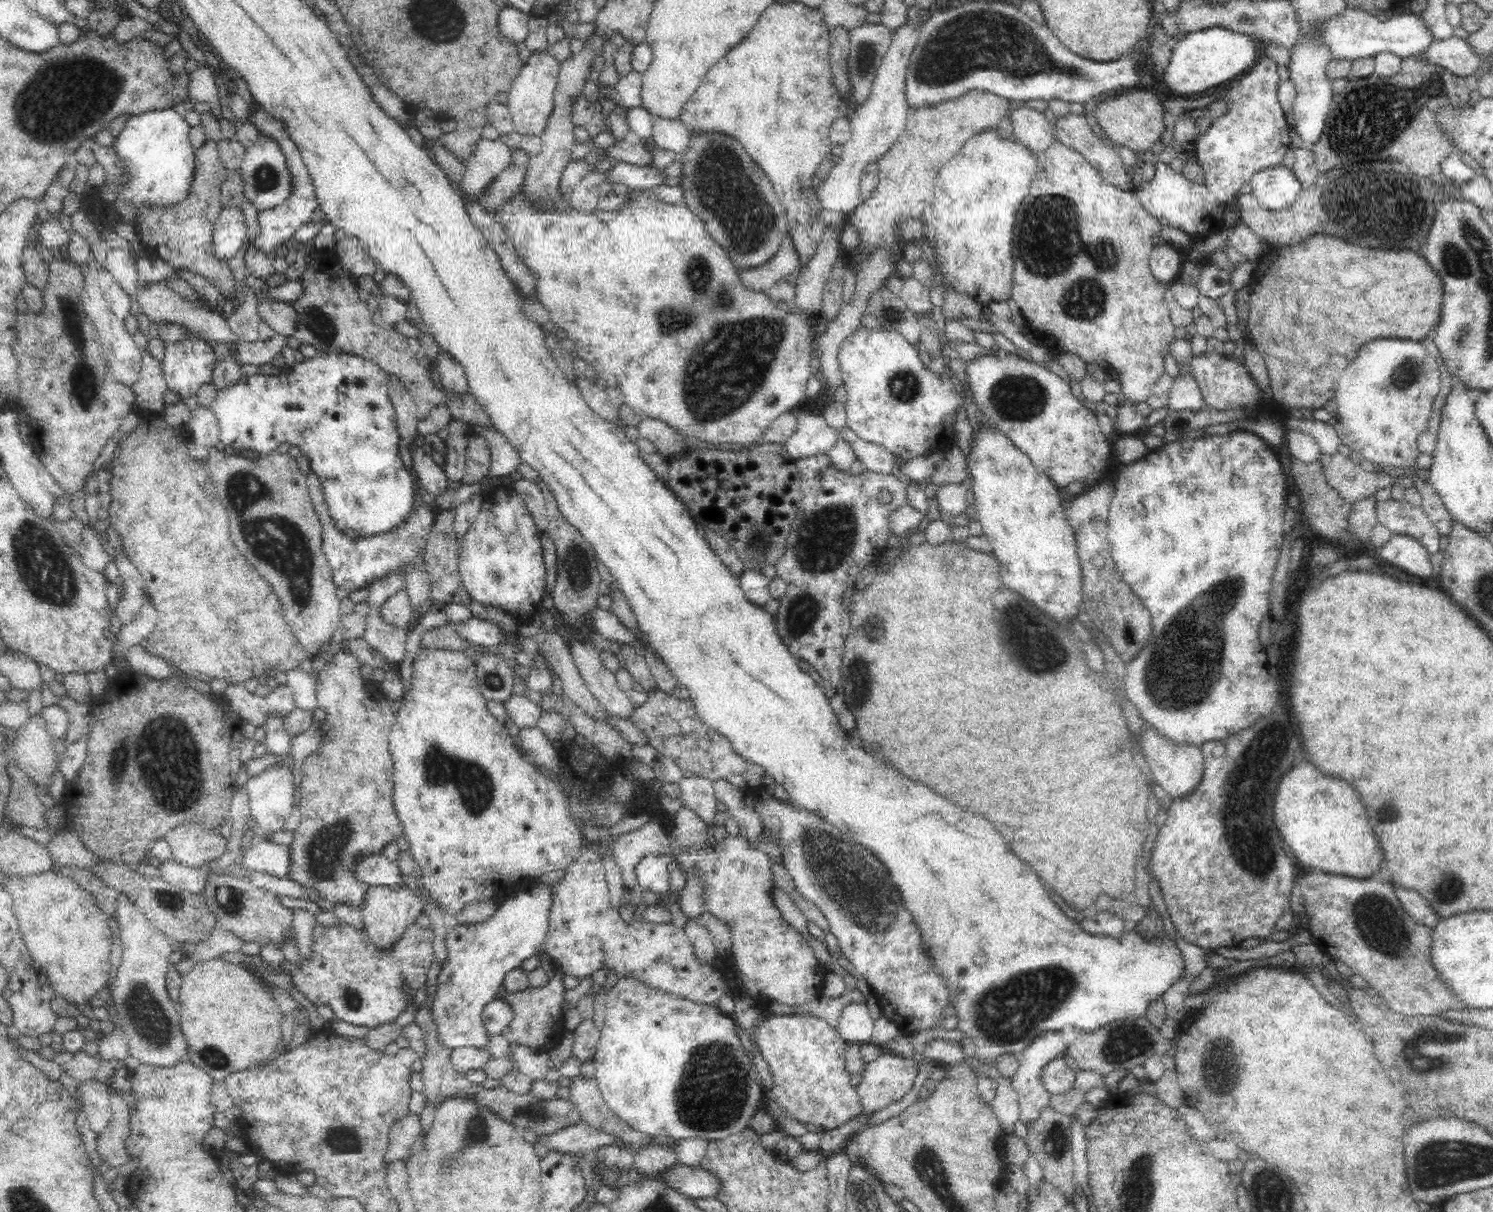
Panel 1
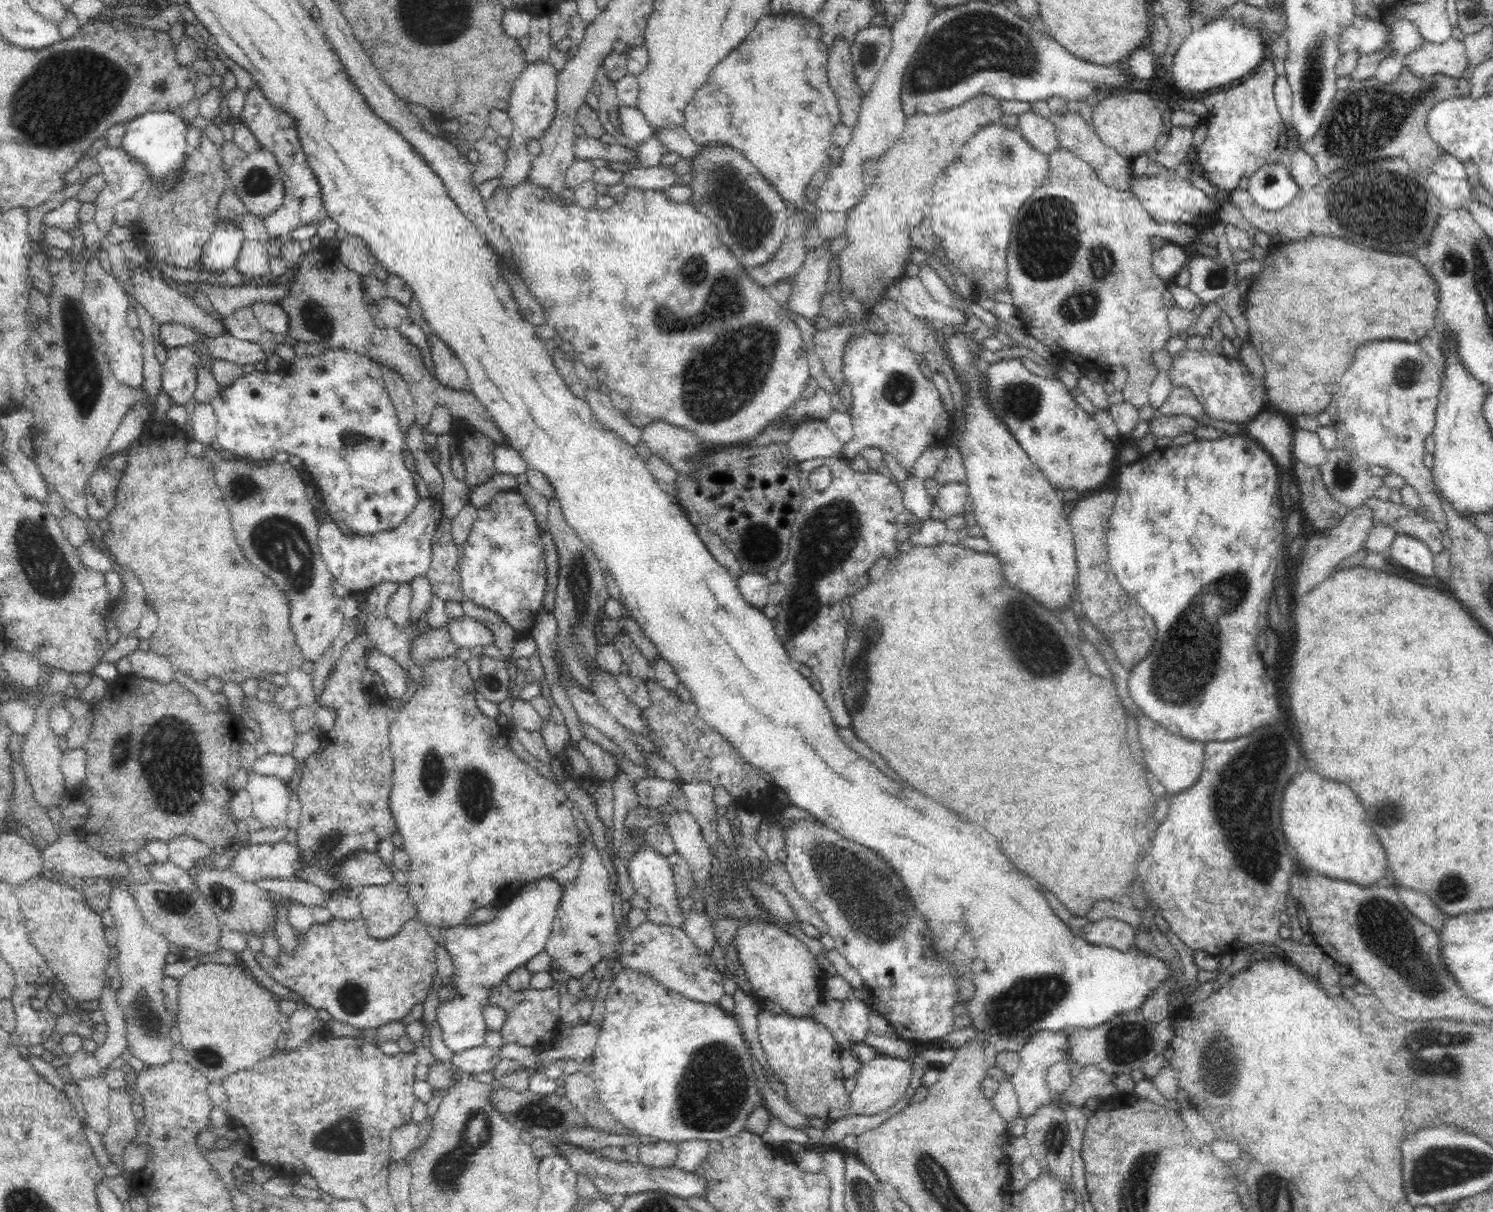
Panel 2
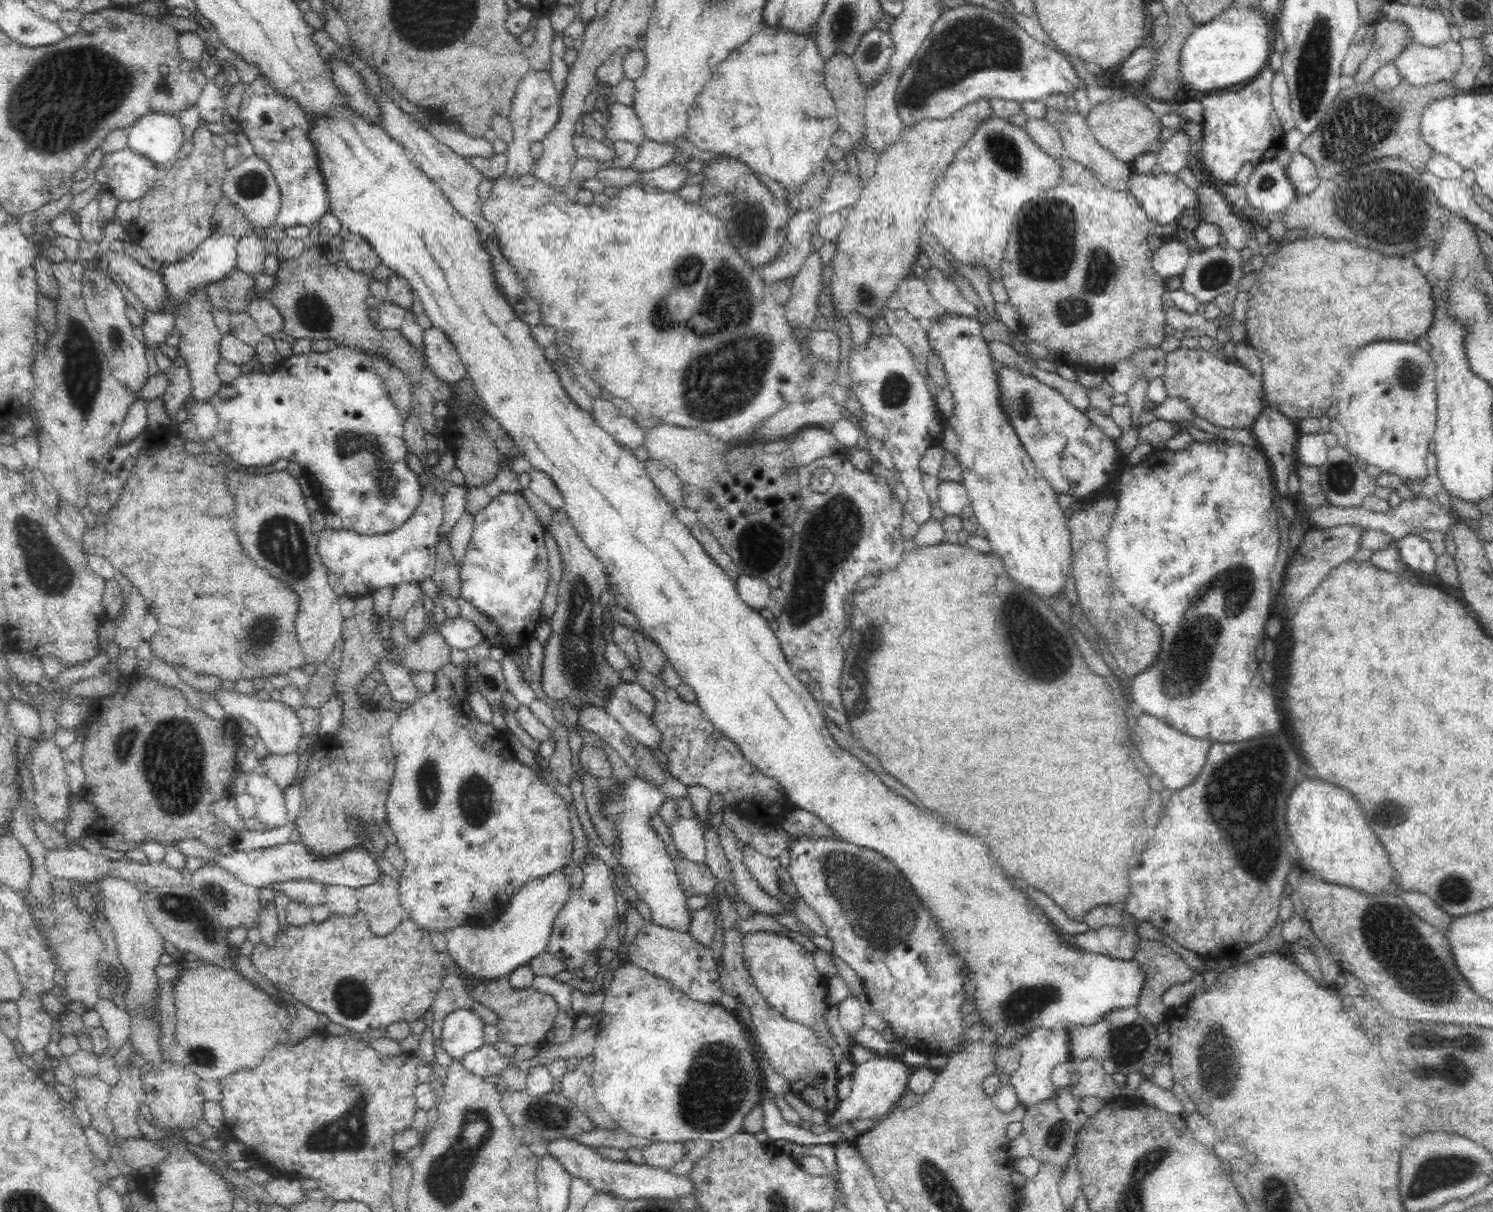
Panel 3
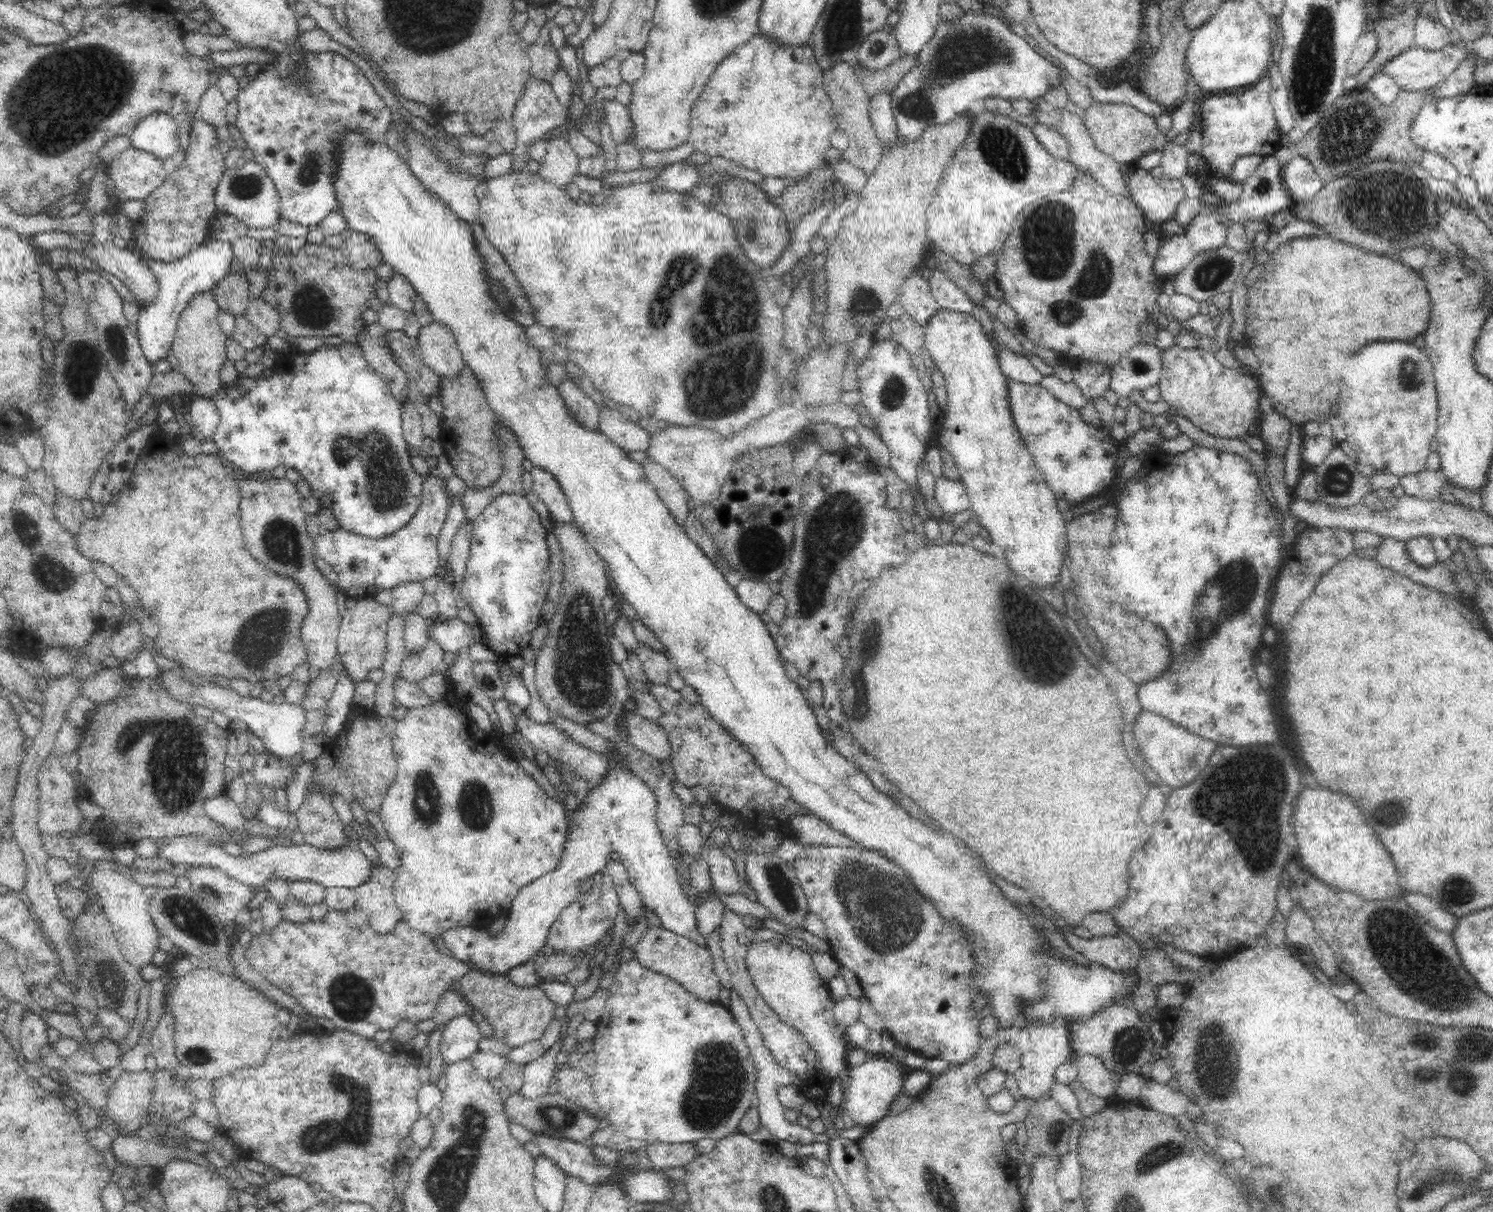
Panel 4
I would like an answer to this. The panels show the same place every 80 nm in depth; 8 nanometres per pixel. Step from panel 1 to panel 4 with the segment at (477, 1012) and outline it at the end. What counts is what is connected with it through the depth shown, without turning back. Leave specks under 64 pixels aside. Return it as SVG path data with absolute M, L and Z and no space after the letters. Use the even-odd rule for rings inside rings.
M609 742L608 748L609 752L605 754L609 758L609 768L605 776L598 784L593 784L594 787L589 790L588 795L582 801L584 804L579 805L574 814L569 815L566 812L564 816L567 817L567 838L556 868L547 875L533 880L520 890L518 896L512 901L512 908L507 913L505 928L501 933L498 933L498 936L492 936L485 931L472 927L451 928L443 932L440 937L443 938L446 948L456 959L471 964L477 970L481 969L485 973L495 974L509 972L511 968L534 959L537 952L545 945L546 936L548 936L548 930L550 930L552 923L579 897L580 882L583 879L590 880L592 875L604 870L613 852L620 856L624 868L628 871L630 882L638 891L643 905L654 910L660 919L661 926L670 932L686 937L704 949L708 949L706 936L702 936L697 927L696 907L682 895L682 887L680 887L670 852L665 848L664 840L656 824L657 803L654 794L638 775L632 773L632 769L628 767L628 761L623 758L619 748L613 742ZM468 1015L457 1016L444 1026L439 1048L445 1068L471 1058L479 1050L481 1032Z

